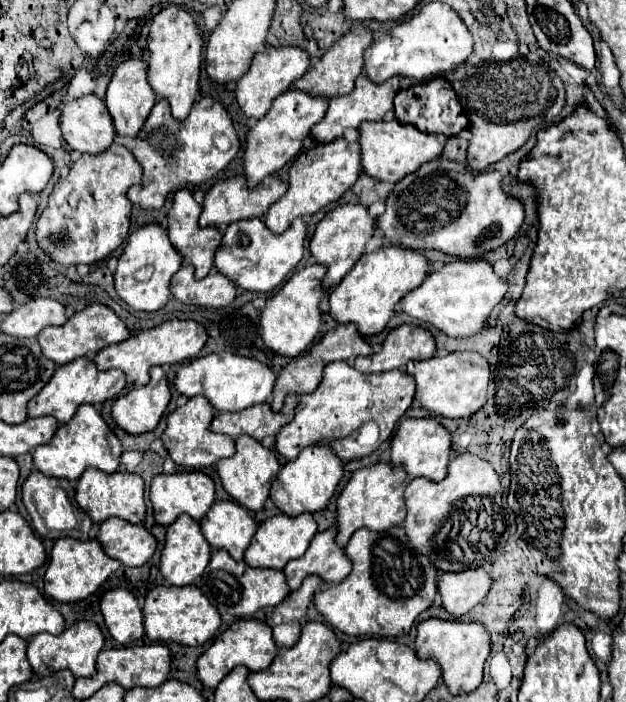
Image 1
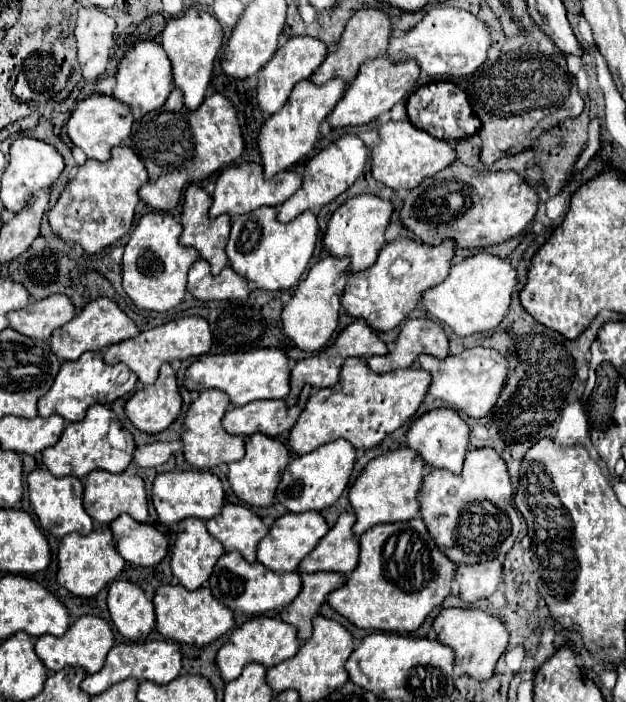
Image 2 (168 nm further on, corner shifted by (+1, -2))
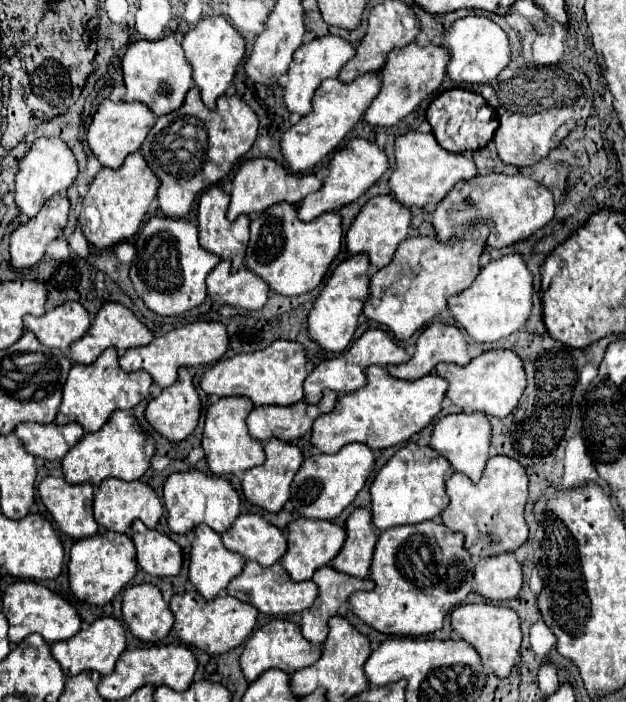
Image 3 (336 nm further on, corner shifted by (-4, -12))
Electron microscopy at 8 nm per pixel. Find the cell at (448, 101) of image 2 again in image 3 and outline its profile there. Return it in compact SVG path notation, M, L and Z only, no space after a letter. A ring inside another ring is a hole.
M463 88L445 90L437 98L433 98L425 118L431 124L439 146L443 146L449 152L475 152L477 148L489 144L497 130L495 112L485 104L485 100L479 94Z

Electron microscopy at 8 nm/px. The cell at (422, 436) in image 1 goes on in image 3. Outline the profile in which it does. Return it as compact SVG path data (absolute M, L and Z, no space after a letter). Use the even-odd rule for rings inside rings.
M479 412L473 414L449 414L443 416L431 434L429 446L439 452L455 472L461 472L471 478L471 482L477 482L481 478L481 472L485 468L485 462L489 458L489 438L491 438L491 426L487 416L481 416Z

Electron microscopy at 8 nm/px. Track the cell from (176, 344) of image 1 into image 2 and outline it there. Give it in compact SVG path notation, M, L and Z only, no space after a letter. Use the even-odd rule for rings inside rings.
M188 316L188 318L172 320L168 324L150 328L150 330L138 334L136 338L130 338L130 340L124 340L124 342L118 342L118 344L106 348L104 350L104 362L106 364L122 362L138 374L138 380L142 384L154 384L158 378L158 370L164 362L202 356L210 350L210 346L212 346L212 332L210 332L208 322L200 316Z

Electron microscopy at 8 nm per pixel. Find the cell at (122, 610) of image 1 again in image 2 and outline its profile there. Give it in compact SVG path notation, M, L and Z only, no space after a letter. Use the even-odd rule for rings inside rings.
M116 580L108 590L108 610L116 630L132 640L146 640L156 626L156 612L146 592L130 580Z

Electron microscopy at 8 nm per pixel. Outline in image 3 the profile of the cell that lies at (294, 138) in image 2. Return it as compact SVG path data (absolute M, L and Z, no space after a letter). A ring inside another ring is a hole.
M365 74L349 84L343 84L339 78L325 80L313 94L311 112L303 116L297 124L287 128L285 134L281 136L279 148L289 170L293 174L305 174L315 164L319 164L329 152L333 152L337 144L345 138L345 134L351 130L351 126L361 120L365 106L371 104L377 92L379 92L379 74Z

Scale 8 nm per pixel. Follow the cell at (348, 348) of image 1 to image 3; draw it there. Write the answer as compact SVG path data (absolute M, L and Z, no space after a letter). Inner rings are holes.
M369 328L343 354L339 354L339 356L335 356L331 360L325 360L325 362L321 362L319 366L313 368L313 372L307 376L307 380L303 384L303 394L305 394L303 400L307 404L317 404L323 390L333 390L333 392L343 392L343 394L353 392L353 390L361 388L365 384L365 368L367 366L371 366L371 364L379 364L379 366L403 364L405 360L409 360L407 352L385 330Z

